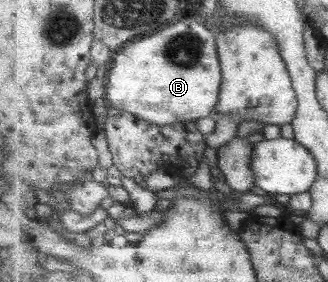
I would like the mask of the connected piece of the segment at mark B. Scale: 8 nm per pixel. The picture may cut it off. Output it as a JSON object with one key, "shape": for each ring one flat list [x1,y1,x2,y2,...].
{"shape":[[183,16,157,33,128,41,110,64,107,78,110,106,160,126,213,116,223,79,215,35,198,20]]}

